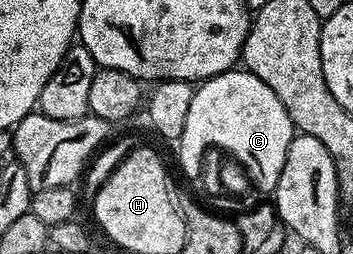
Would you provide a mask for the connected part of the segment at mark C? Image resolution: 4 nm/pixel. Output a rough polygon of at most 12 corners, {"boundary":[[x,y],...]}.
{"boundary":[[233,68],[195,87],[178,166],[220,142],[275,191],[293,133],[272,89]]}

